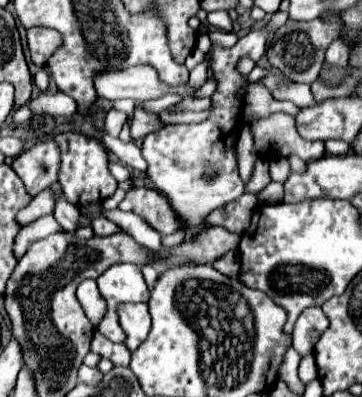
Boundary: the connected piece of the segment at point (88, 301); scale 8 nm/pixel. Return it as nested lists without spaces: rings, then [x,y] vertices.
[[[87,279],[77,287],[77,299],[81,301],[91,323],[99,323],[99,319],[103,319],[103,315],[107,313],[107,301],[99,293],[97,283],[93,279]]]

